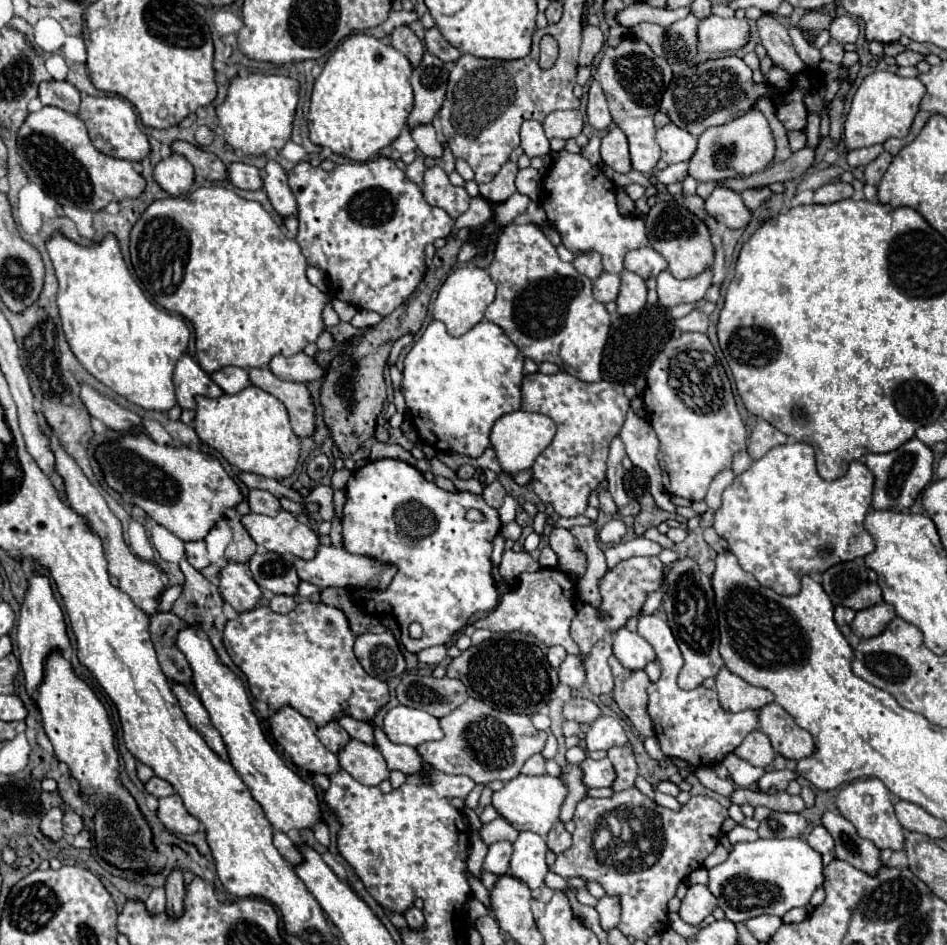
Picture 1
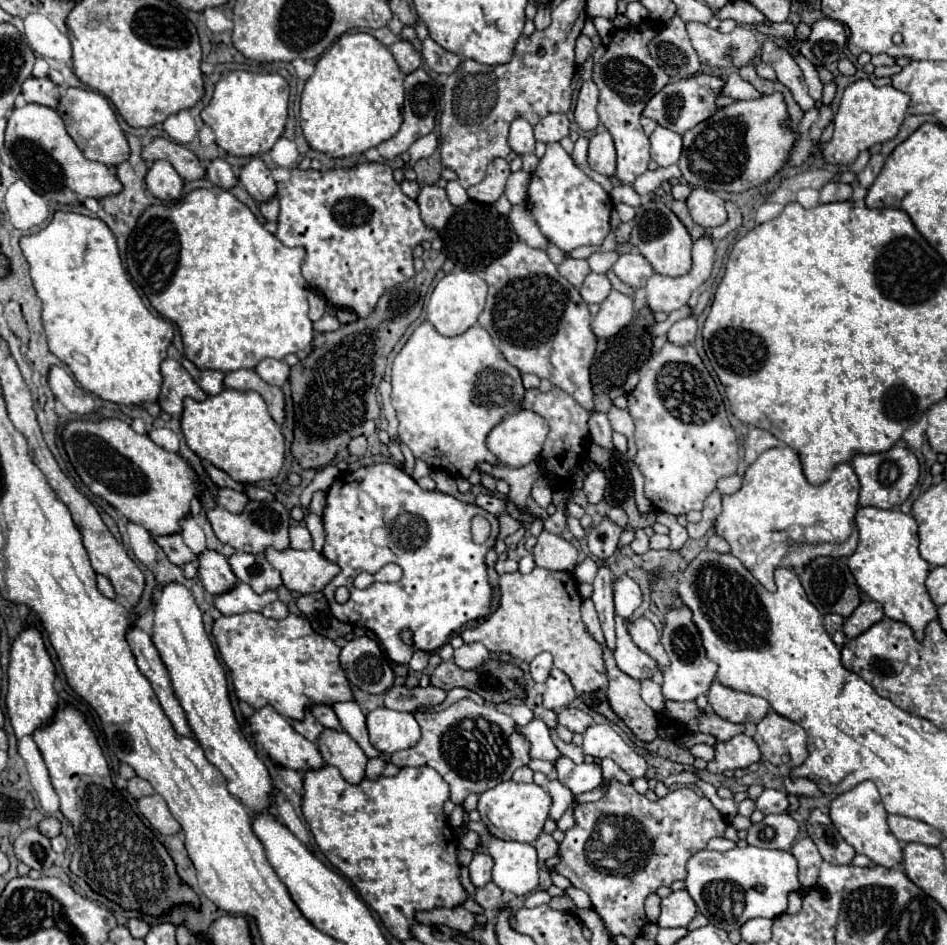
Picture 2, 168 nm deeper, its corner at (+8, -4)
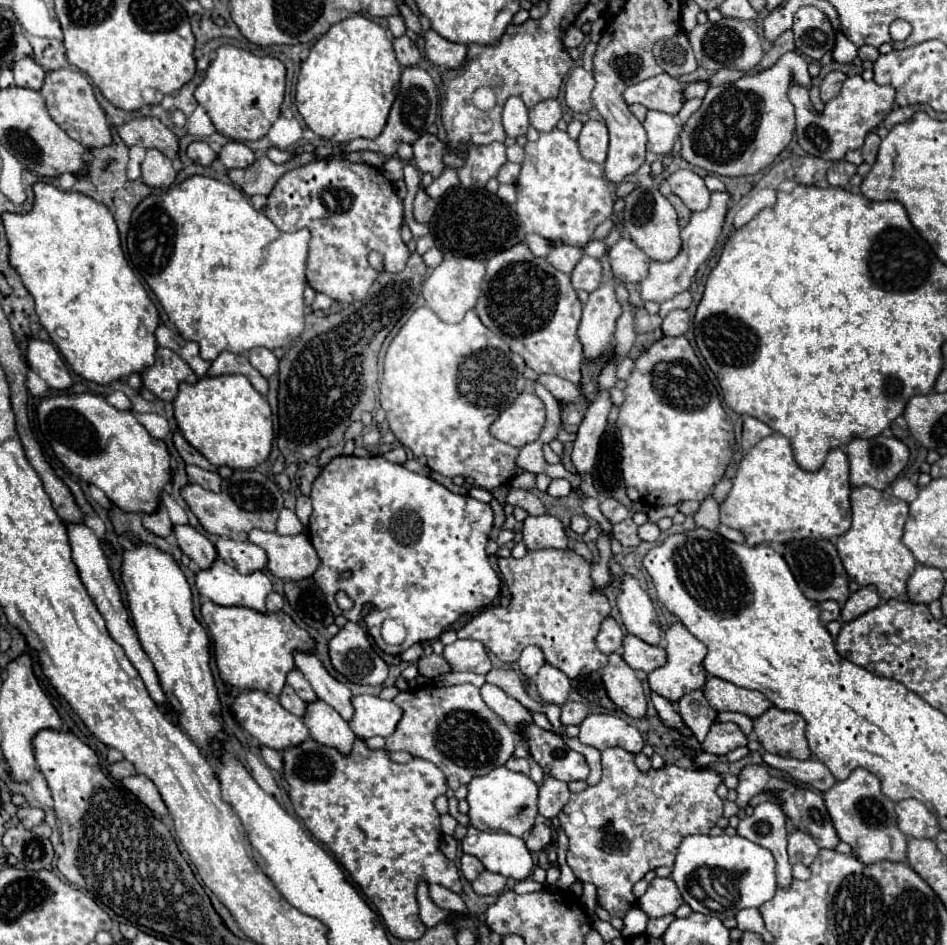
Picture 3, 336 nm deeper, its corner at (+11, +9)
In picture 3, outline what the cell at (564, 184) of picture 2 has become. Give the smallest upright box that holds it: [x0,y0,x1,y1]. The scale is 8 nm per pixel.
[516,129,612,247]

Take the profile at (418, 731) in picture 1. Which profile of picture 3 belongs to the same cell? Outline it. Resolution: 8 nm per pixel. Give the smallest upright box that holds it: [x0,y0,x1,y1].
[350,695,404,739]

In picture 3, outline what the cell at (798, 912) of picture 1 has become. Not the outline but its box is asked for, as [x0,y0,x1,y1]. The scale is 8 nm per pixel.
[736,803,792,889]

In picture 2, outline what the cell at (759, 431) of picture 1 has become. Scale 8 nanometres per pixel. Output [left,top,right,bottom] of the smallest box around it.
[745,428,779,464]

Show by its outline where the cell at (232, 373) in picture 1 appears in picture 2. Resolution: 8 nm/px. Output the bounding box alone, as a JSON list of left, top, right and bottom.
[191,370,223,394]

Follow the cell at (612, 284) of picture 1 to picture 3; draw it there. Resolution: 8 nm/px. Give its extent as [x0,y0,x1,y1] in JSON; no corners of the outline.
[572,255,602,293]

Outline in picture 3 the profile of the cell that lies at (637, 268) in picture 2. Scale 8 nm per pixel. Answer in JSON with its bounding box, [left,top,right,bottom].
[610,239,650,283]

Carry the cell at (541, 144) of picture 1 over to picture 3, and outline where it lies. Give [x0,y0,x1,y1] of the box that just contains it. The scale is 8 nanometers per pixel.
[502,97,528,137]

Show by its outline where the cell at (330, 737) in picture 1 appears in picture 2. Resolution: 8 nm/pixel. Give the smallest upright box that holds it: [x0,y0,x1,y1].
[291,712,323,742]

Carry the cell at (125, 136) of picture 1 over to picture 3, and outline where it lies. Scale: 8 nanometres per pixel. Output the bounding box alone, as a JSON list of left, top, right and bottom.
[40,69,112,147]

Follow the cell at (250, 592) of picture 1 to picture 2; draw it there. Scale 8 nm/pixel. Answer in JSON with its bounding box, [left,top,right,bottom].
[197,550,235,594]

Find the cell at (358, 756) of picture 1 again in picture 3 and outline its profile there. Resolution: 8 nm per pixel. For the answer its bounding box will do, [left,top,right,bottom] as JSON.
[304,701,356,755]

